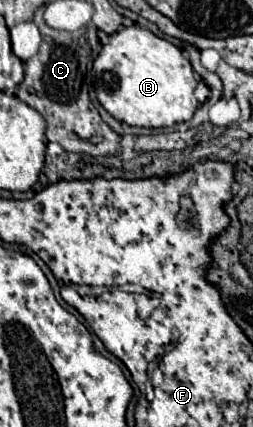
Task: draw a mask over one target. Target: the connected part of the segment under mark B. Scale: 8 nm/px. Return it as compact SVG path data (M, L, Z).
M138 25L124 27L122 31L110 37L110 43L102 47L100 55L94 61L94 87L98 101L102 107L122 123L138 125L138 127L170 127L174 123L182 123L192 119L194 111L198 109L198 99L194 97L196 77L192 71L190 61L184 53L170 41L154 35L148 29Z

